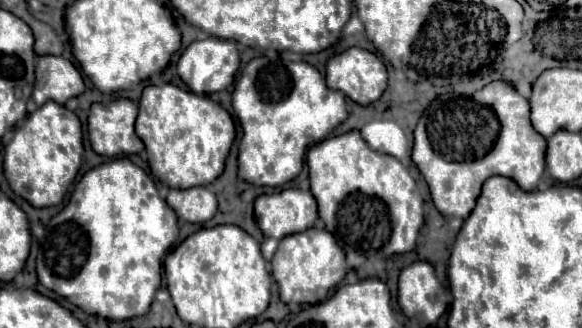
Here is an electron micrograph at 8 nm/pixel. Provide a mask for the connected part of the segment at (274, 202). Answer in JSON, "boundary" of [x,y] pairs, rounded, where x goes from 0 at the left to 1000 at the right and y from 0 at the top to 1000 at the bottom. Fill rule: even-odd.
{"boundary":[[[517,576],[445,595],[438,607],[438,668],[455,723],[486,729],[538,692],[545,668],[545,613],[531,582]]]}

